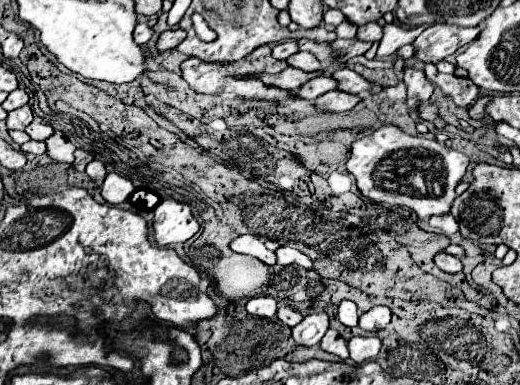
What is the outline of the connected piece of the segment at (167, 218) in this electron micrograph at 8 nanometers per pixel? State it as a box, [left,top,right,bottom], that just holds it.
[153,199,199,247]

